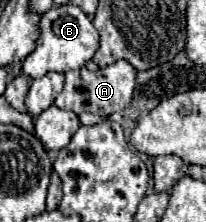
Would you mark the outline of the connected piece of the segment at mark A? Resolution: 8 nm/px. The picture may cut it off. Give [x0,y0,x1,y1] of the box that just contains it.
[54,61,136,117]

